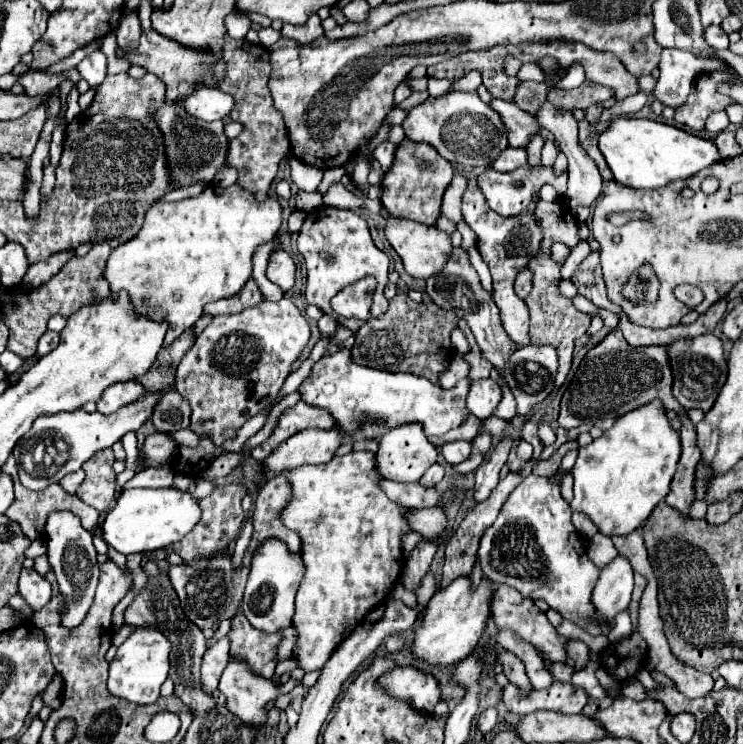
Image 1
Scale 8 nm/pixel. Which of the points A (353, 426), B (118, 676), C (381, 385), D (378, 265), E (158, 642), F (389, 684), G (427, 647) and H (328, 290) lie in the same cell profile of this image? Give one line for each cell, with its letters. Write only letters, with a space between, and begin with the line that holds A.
A C
B E
D H
F
G

